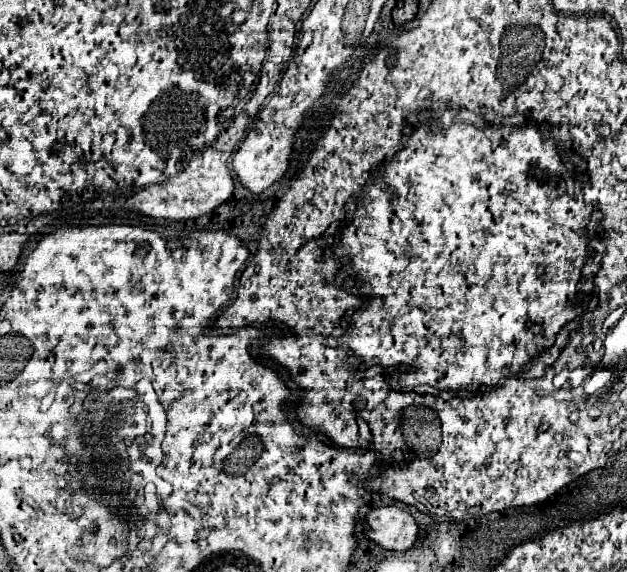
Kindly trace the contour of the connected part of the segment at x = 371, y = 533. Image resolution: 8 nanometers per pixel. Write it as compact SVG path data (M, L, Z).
M399 506L375 508L365 516L365 538L385 550L409 550L417 540L417 522Z

